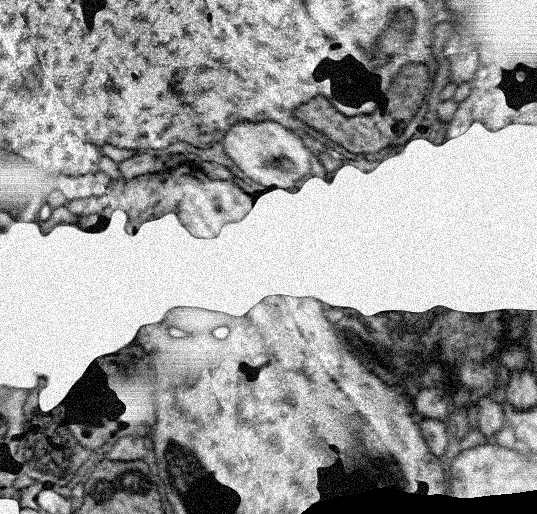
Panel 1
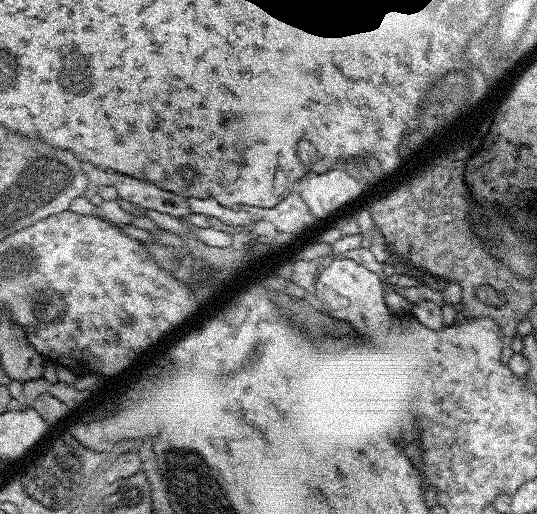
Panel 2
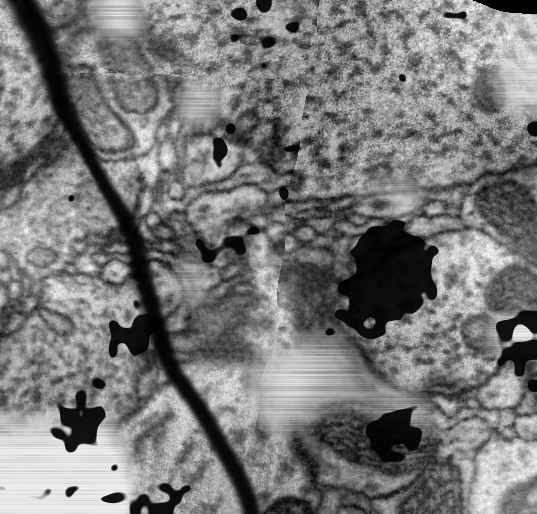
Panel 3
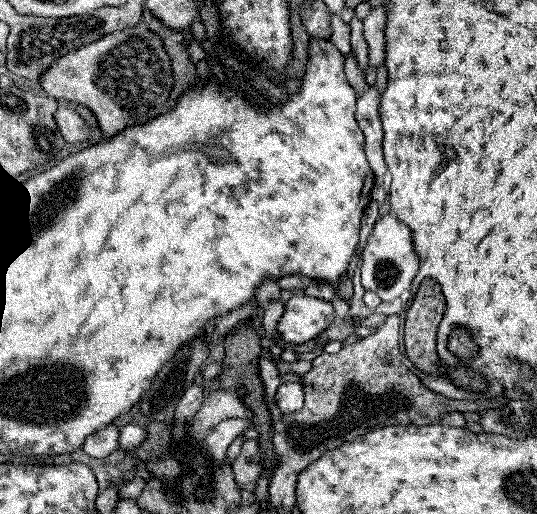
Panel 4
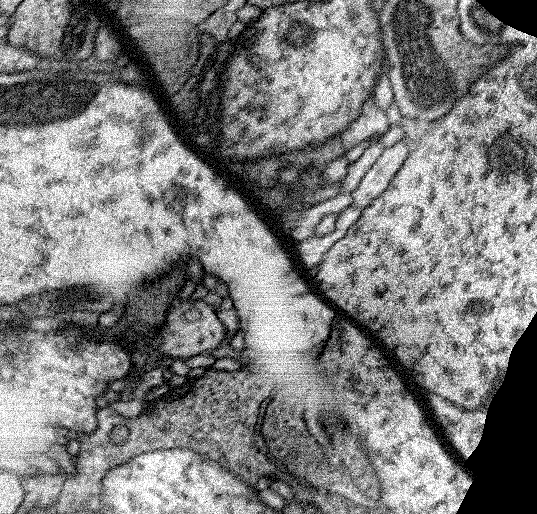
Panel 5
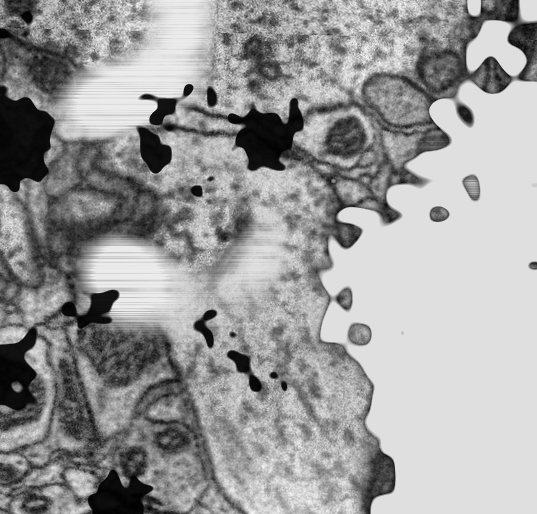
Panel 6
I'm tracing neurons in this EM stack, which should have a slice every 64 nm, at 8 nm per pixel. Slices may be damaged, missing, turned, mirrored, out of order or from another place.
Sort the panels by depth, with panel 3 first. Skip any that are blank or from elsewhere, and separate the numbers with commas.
3, 2, 5, 1, 4, 6

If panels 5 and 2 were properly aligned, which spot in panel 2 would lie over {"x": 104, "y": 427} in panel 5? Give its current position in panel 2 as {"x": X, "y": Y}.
{"x": 481, "y": 316}

